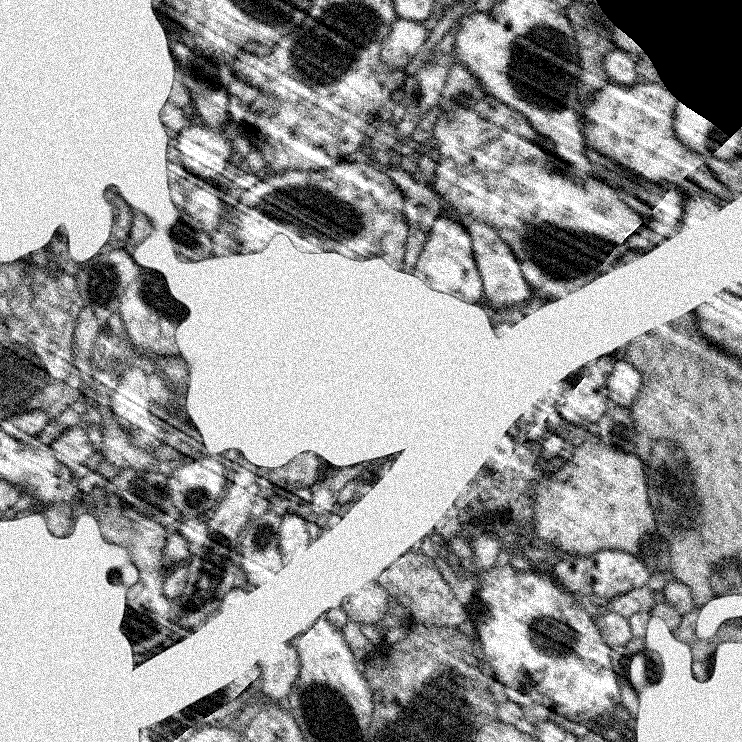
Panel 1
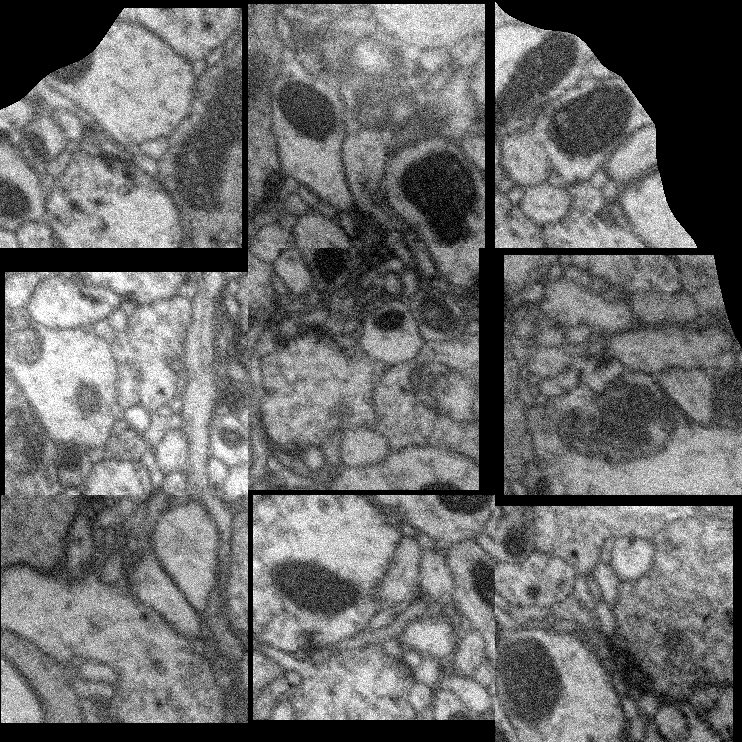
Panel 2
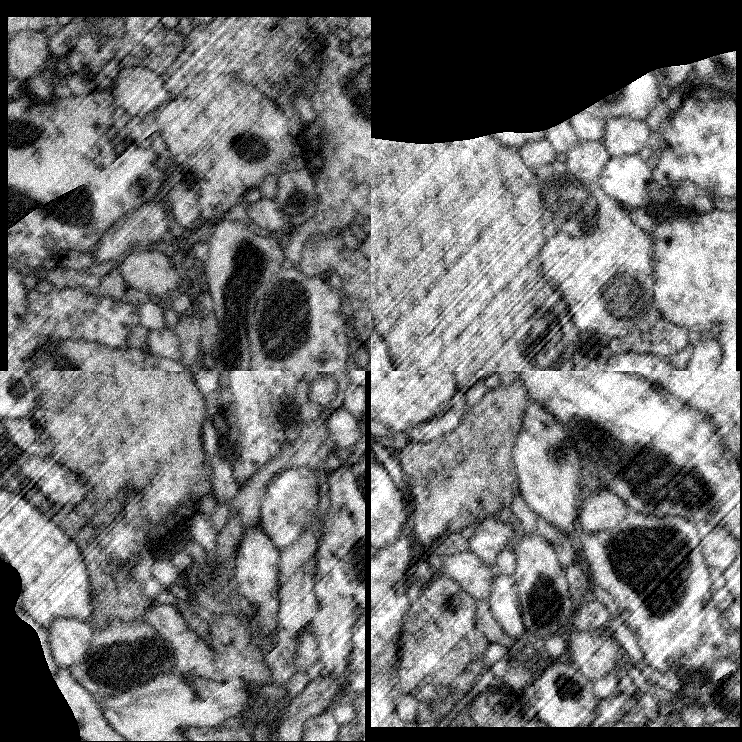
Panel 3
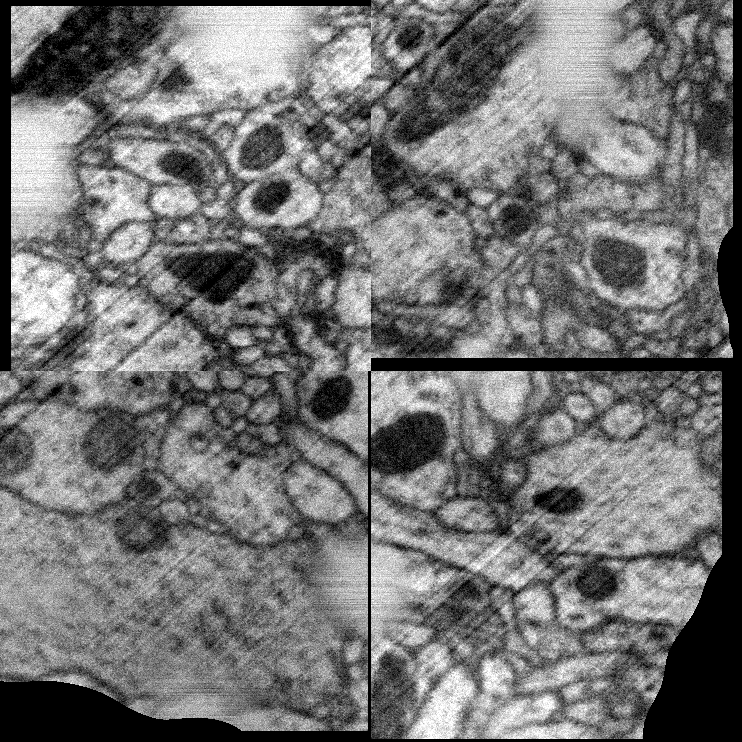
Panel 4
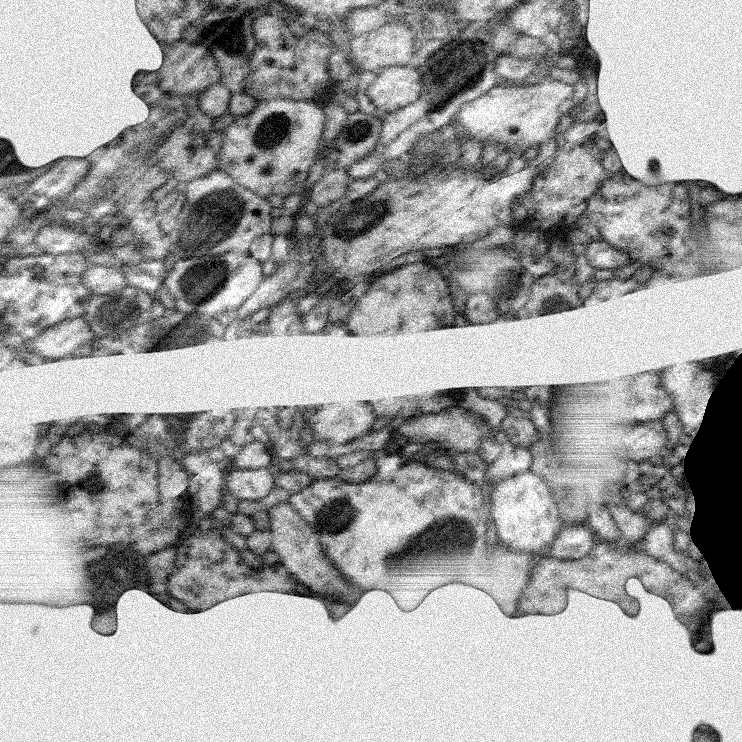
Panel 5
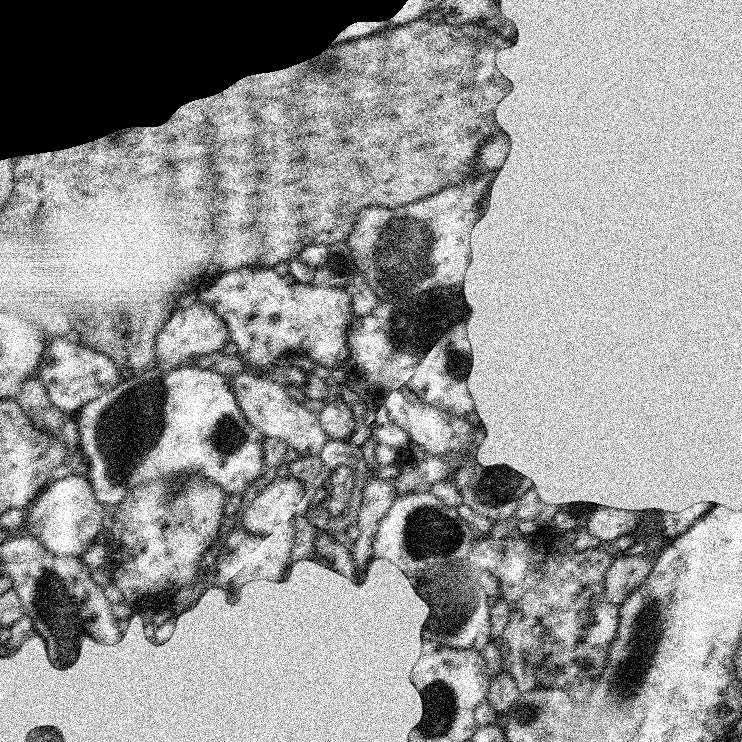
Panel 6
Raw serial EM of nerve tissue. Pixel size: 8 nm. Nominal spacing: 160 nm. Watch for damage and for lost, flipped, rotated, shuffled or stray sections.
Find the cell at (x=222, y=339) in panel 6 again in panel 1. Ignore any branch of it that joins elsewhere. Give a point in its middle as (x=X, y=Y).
(x=446, y=284)

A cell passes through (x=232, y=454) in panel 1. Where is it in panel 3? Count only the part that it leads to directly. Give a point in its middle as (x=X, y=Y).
(x=146, y=43)

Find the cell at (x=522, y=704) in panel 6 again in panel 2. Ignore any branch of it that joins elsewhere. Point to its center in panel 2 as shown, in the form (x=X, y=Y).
(x=522, y=161)

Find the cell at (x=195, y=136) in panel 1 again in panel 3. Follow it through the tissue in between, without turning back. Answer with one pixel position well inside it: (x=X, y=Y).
(x=147, y=271)

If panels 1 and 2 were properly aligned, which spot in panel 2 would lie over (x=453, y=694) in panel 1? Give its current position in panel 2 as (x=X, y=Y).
(x=206, y=170)

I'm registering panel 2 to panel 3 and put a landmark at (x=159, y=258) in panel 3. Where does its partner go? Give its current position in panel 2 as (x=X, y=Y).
(x=411, y=618)

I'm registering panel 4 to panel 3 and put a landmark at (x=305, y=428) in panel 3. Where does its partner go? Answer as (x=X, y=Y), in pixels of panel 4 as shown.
(x=259, y=440)

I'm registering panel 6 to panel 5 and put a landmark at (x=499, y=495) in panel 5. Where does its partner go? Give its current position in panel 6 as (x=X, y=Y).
(x=94, y=528)

